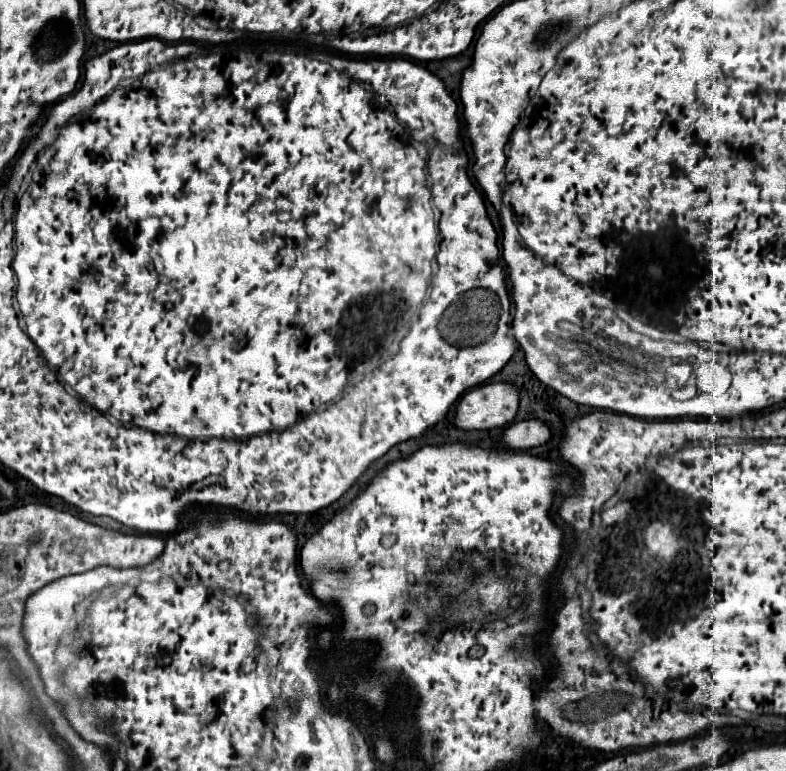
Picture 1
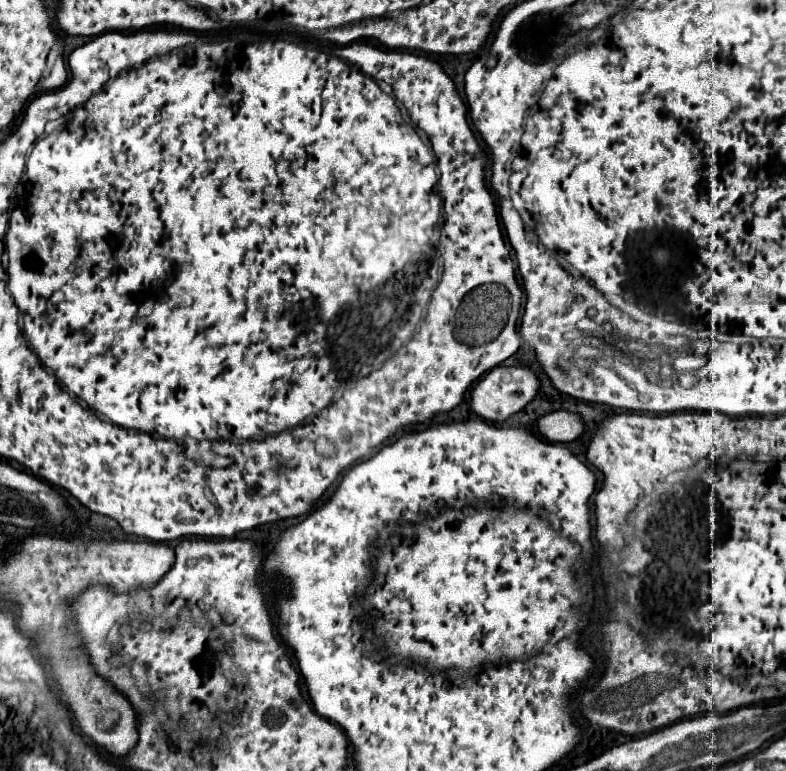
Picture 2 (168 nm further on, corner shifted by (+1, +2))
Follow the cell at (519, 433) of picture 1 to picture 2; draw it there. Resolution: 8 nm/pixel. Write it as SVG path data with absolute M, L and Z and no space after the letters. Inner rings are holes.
M549 412L535 422L537 434L547 442L571 442L583 432L583 422L571 412Z

